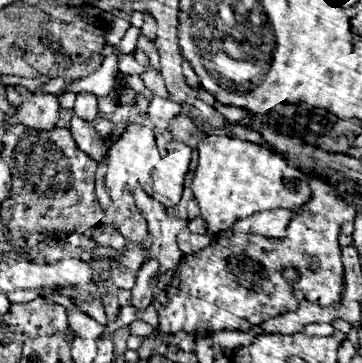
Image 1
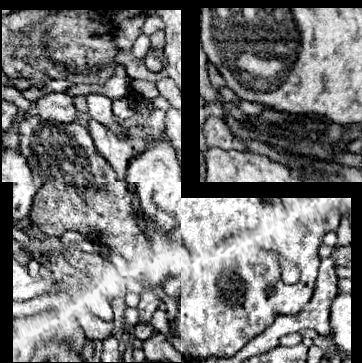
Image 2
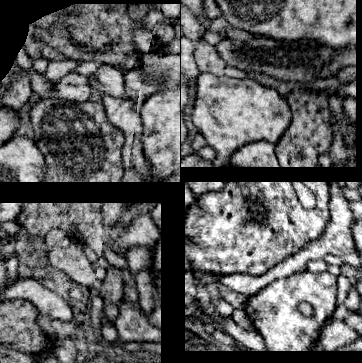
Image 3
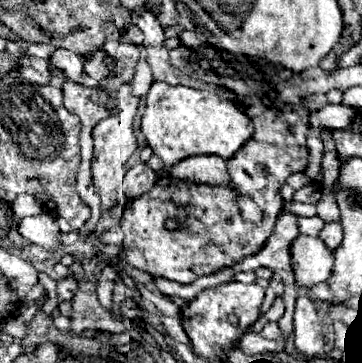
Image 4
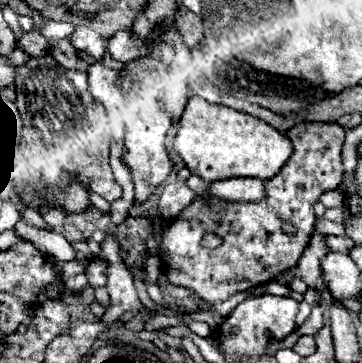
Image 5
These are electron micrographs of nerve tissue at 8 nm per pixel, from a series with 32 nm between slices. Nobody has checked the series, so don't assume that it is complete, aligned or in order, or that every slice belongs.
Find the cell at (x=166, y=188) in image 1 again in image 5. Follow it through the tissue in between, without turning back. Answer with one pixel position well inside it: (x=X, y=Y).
(x=145, y=154)

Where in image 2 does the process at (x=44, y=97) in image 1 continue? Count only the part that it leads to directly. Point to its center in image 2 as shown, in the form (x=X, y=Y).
(x=59, y=107)

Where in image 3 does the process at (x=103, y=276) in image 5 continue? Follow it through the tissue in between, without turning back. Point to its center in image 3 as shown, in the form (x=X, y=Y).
(x=112, y=290)

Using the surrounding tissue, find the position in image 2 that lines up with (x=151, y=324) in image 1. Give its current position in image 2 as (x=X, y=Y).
(x=157, y=326)

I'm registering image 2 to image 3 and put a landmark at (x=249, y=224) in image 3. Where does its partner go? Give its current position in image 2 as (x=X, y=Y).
(x=219, y=302)

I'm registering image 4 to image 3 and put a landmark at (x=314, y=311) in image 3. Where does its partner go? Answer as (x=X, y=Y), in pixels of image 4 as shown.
(x=239, y=319)

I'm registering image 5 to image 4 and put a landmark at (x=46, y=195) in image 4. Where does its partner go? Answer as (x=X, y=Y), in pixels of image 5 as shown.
(x=77, y=165)

